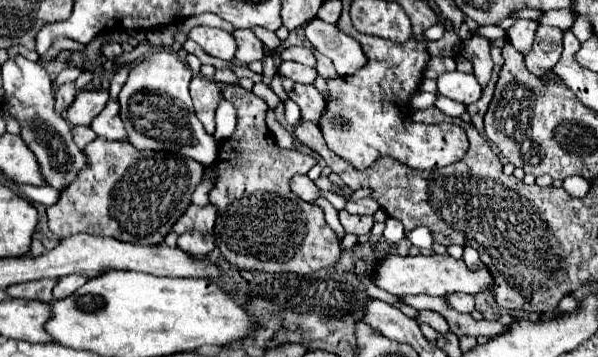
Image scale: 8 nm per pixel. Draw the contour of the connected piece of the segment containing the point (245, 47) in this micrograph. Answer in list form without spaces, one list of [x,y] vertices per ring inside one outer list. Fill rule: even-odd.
[[[241,29],[241,31],[235,31],[233,35],[237,41],[237,55],[235,55],[237,61],[241,61],[243,65],[249,65],[251,61],[263,59],[263,43],[255,37],[251,29]]]

